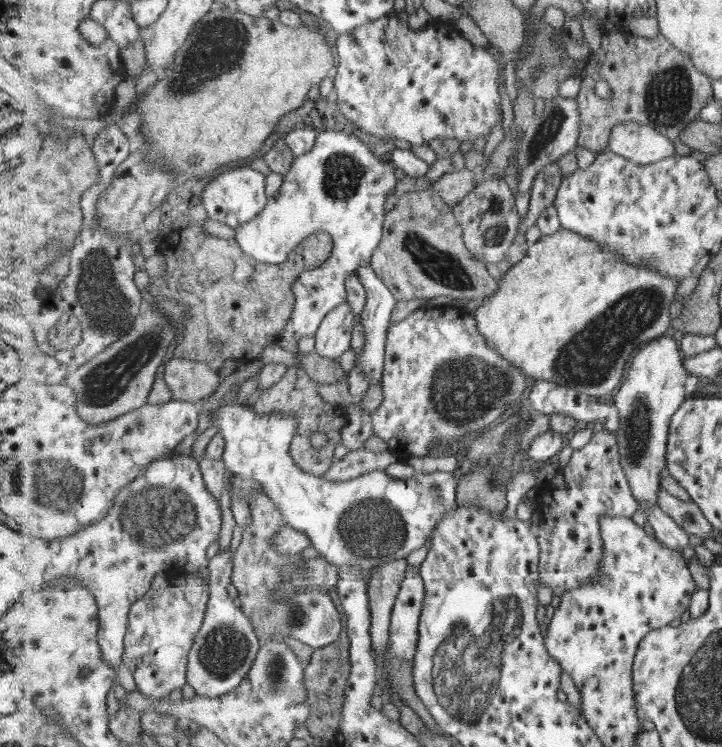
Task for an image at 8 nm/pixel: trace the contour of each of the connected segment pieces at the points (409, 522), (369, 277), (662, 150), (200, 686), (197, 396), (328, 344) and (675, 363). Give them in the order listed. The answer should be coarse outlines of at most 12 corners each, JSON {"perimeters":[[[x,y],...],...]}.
{"perimeters":[[[222,404],[229,473],[259,481],[339,570],[425,547],[459,476],[296,466],[290,411]],[[371,265],[357,270],[367,291],[365,348],[358,364],[381,384],[393,308],[391,289]],[[615,126],[607,147],[650,165],[675,156],[675,143],[651,126]],[[234,552],[210,560],[211,601],[188,658],[197,695],[242,685],[262,645],[233,604]],[[169,358],[165,380],[180,401],[205,401],[222,379],[206,363]],[[345,301],[316,332],[316,351],[338,359],[351,347],[358,316]],[[669,332],[631,358],[613,397],[621,466],[657,504],[690,373]]]}

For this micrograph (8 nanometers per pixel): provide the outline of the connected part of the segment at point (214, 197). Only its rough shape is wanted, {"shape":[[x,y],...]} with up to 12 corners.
{"shape":[[221,173],[201,194],[213,220],[230,228],[257,218],[271,199],[267,175]]}

